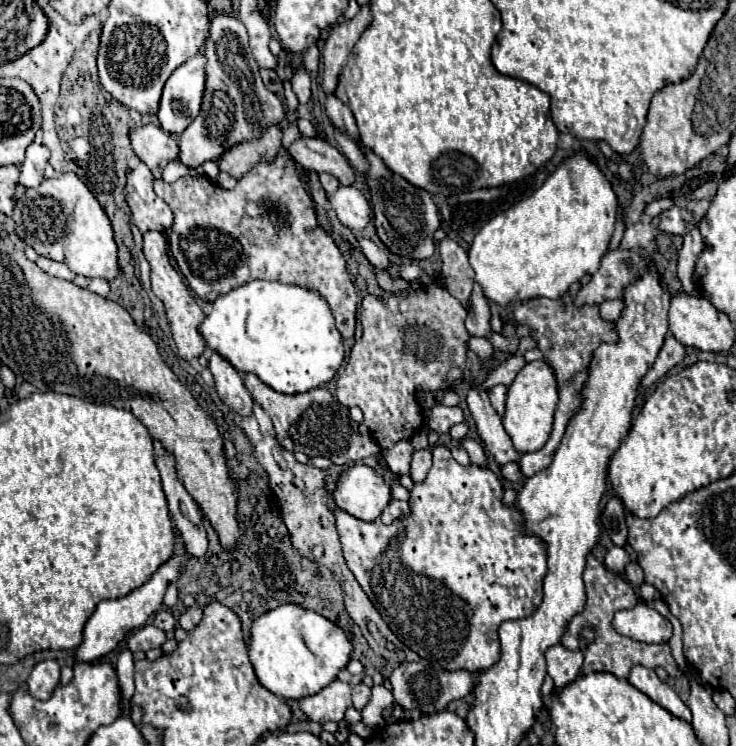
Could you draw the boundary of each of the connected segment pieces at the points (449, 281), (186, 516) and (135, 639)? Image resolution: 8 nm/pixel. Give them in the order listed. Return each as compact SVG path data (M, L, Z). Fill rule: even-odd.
M450 237L440 241L442 283L466 307L466 299L474 285L474 271L468 263L468 253Z
M154 441L154 451L156 451L156 467L162 477L162 487L168 499L174 527L180 531L188 553L200 557L208 549L208 537L202 525L202 513L196 501L190 497L190 493L182 487L182 481L174 475L174 457L158 441Z
M144 625L142 629L138 629L130 639L128 639L128 647L132 651L150 651L156 647L162 647L166 641L166 635L162 629L154 627L154 625Z

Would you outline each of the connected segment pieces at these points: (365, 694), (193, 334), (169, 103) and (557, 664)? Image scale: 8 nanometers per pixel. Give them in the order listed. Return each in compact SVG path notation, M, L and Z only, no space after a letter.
M358 683L354 687L354 707L360 711L368 701L370 701L370 687L366 687L364 683Z
M146 231L144 233L144 257L148 259L148 263L152 267L152 291L164 303L166 317L168 317L168 323L172 329L172 337L178 347L178 355L186 361L200 357L202 351L206 349L206 343L202 339L202 335L198 333L198 325L204 321L206 315L200 309L200 305L196 303L192 291L184 285L178 271L172 267L170 257L168 257L168 249L166 249L166 237L160 231Z
M202 51L194 59L188 59L166 81L158 119L164 131L180 135L198 115L204 85L206 85L206 57Z
M558 643L546 651L548 675L554 679L556 687L566 687L570 681L574 681L580 675L582 661L584 661L582 651L566 649L562 643Z

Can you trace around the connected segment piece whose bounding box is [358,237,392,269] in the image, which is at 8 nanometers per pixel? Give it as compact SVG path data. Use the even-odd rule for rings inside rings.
M360 237L358 243L360 243L360 249L362 249L364 257L366 257L372 265L376 265L376 267L384 267L384 269L386 269L386 267L392 263L392 255L390 255L390 251L382 251L372 239L364 239L364 237Z

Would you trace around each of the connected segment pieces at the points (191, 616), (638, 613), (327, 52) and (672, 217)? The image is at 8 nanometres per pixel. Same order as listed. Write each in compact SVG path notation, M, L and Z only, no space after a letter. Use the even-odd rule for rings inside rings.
M192 607L192 609L188 609L186 613L182 613L182 617L180 617L180 627L186 629L186 631L192 631L192 629L200 623L200 619L202 619L202 609L200 609L200 607Z
M638 603L632 609L616 611L612 627L616 633L642 643L664 643L672 637L670 621L644 603Z
M362 5L360 13L356 17L330 27L328 37L324 41L324 49L322 49L322 57L324 57L322 89L326 93L336 91L338 75L342 73L342 67L346 65L346 59L348 59L352 47L356 45L356 41L360 39L362 31L368 27L370 21L372 21L370 5Z
M674 205L672 209L668 211L662 211L658 215L660 223L658 223L658 229L664 231L664 233L674 233L674 235L684 235L686 233L686 227L690 227L690 223L696 225L694 217L690 211Z

